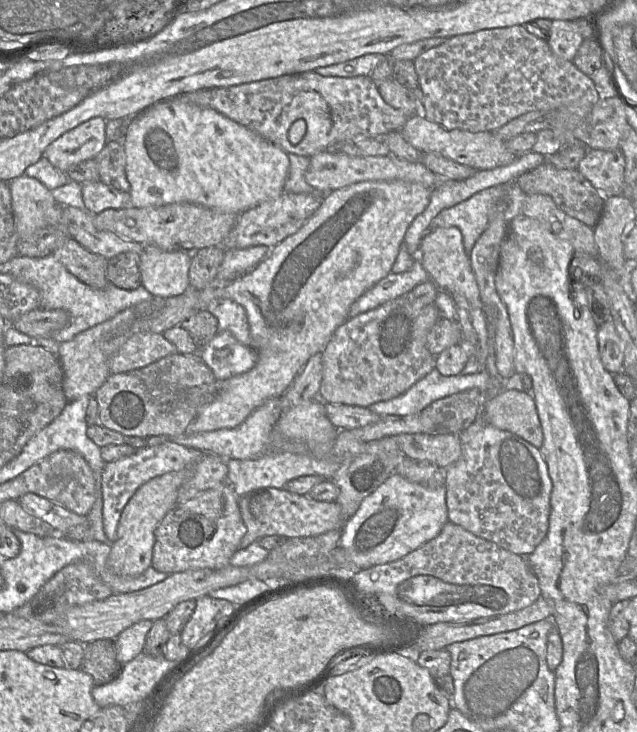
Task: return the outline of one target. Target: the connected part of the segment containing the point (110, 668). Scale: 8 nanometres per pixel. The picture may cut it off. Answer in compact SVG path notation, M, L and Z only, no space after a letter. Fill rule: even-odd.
M100 639L84 644L80 669L92 676L95 685L114 681L121 674L123 665L117 660L114 640Z

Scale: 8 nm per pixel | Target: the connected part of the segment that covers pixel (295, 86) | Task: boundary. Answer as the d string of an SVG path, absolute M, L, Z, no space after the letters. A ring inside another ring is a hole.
M309 71L229 87L197 90L177 97L181 97L182 100L197 106L216 110L280 147L287 154L296 154L308 158L326 150L338 141L382 138L389 132L400 131L408 120L403 112L393 108L383 100L370 76L325 77L314 71ZM298 119L305 120L307 130L301 141L293 144L289 140L288 132L291 125Z

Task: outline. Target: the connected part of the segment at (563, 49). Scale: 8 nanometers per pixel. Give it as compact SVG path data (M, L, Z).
M552 20L547 43L559 58L572 61L583 40L583 36L577 31L575 21Z

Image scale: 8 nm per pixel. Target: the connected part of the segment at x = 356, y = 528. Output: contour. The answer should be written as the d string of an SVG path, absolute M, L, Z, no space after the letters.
M393 473L373 493L365 497L355 514L345 521L339 546L347 552L358 568L369 568L403 558L435 538L448 521L445 485L427 487Z

